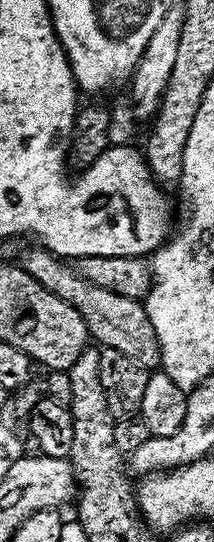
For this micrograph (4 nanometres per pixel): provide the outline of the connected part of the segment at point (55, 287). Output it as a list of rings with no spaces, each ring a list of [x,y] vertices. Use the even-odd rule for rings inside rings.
[[[35,246],[22,259],[22,266],[32,277],[50,294],[58,294],[82,318],[88,327],[88,335],[93,341],[101,340],[99,343],[105,348],[113,348],[126,358],[134,358],[143,368],[149,370],[155,369],[160,364],[160,346],[158,344],[158,334],[154,334],[154,326],[150,326],[150,318],[146,314],[143,303],[139,299],[132,300],[129,297],[122,297],[120,294],[114,294],[111,290],[102,290],[102,286],[94,286],[86,278],[80,276],[71,263],[65,262],[61,257],[49,252],[43,246]]]

